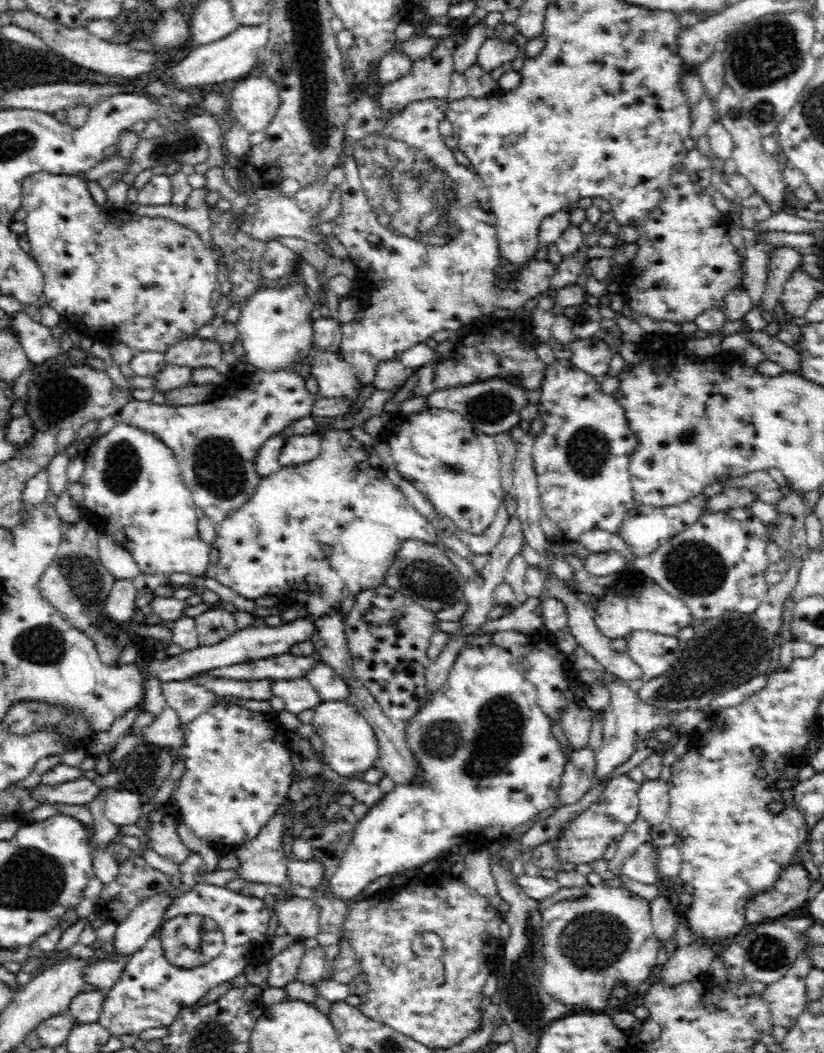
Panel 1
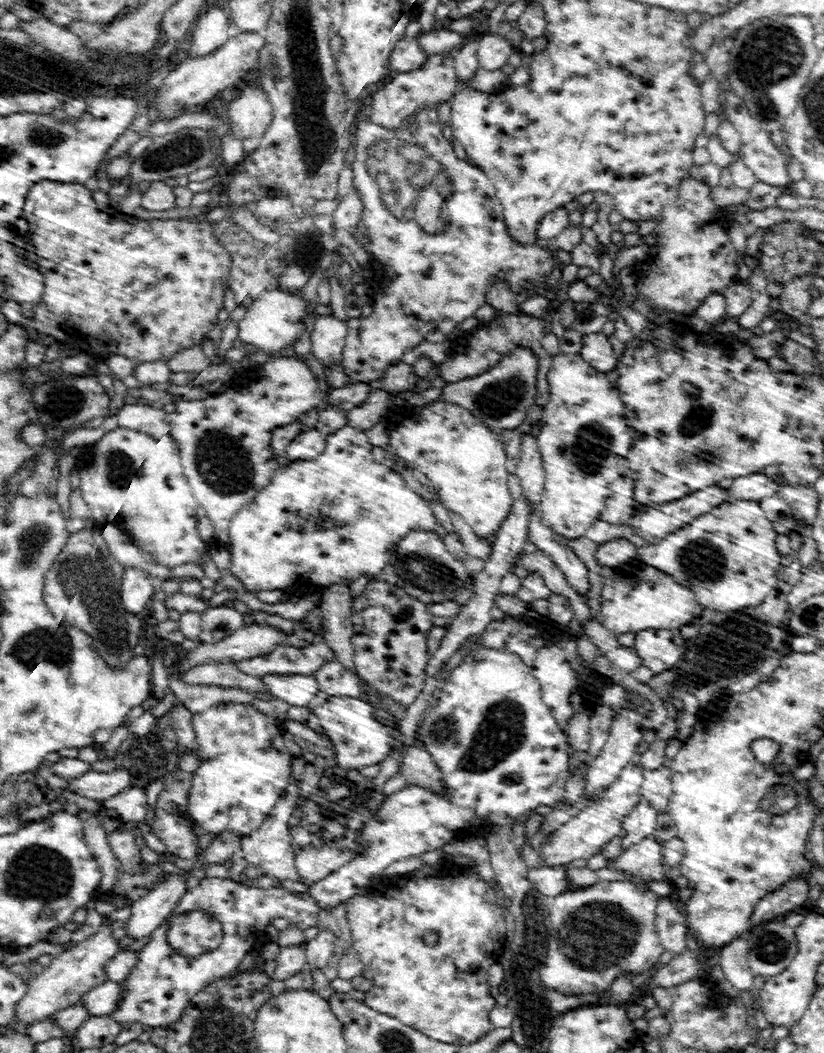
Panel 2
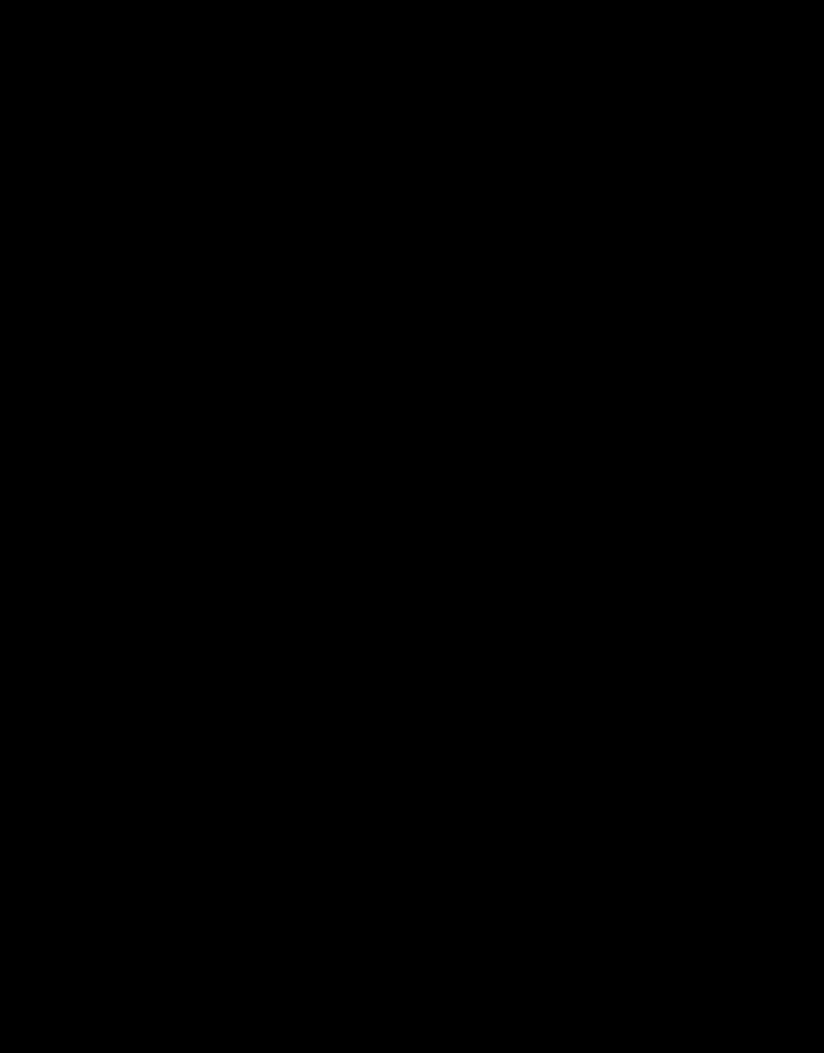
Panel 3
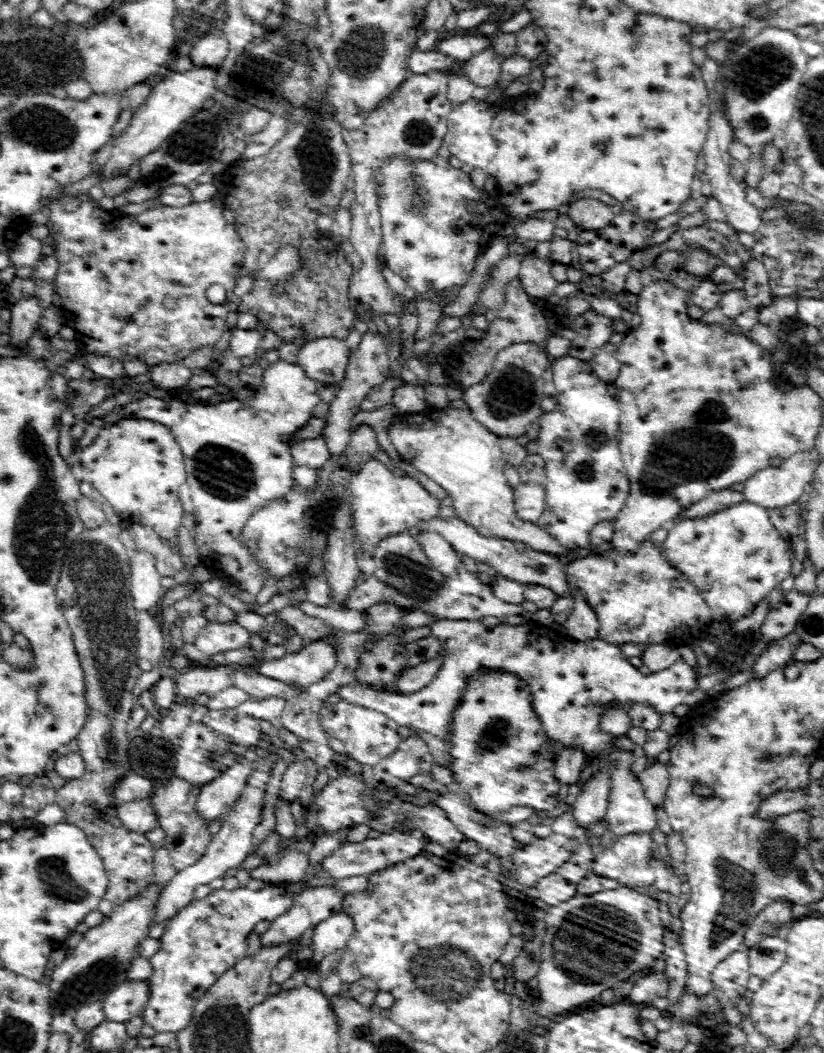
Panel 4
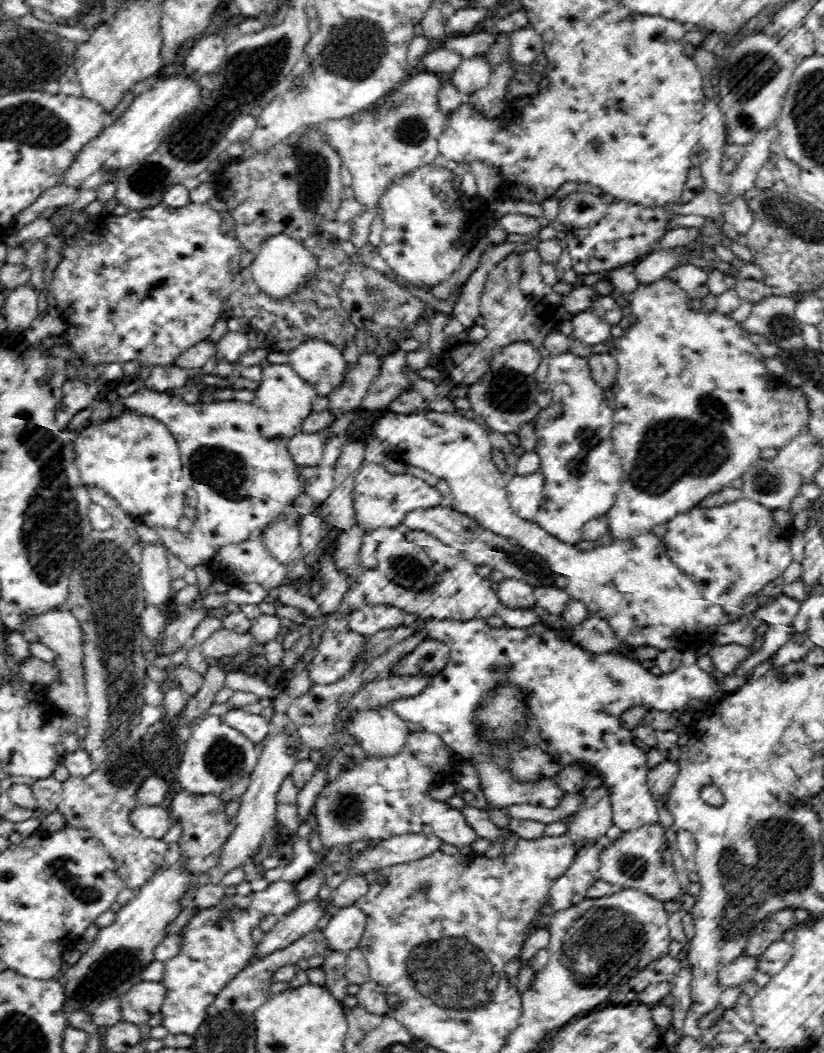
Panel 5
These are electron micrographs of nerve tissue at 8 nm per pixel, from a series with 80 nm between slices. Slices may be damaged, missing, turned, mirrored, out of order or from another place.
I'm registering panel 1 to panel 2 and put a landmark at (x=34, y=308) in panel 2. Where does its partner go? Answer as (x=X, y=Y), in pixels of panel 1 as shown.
(x=37, y=302)

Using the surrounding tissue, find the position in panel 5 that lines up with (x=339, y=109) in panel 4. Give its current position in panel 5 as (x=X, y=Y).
(x=332, y=107)

